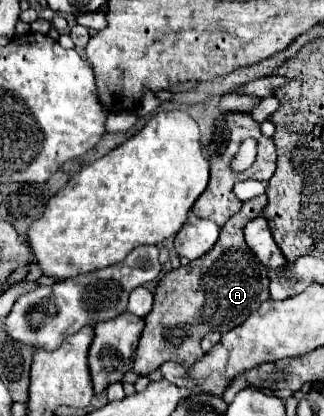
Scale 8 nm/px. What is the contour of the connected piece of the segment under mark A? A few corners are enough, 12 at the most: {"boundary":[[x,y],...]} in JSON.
{"boundary":[[242,233],[216,245],[158,283],[134,357],[140,375],[186,369],[206,333],[242,325],[270,299],[268,269]]}

